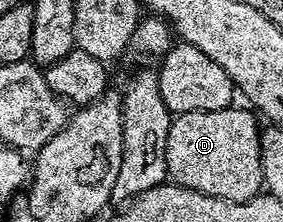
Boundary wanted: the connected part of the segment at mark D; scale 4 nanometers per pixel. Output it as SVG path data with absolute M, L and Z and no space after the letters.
M231 104L225 110L179 114L171 121L166 172L177 185L225 202L251 202L263 193L259 119L249 109L237 110L236 107Z

